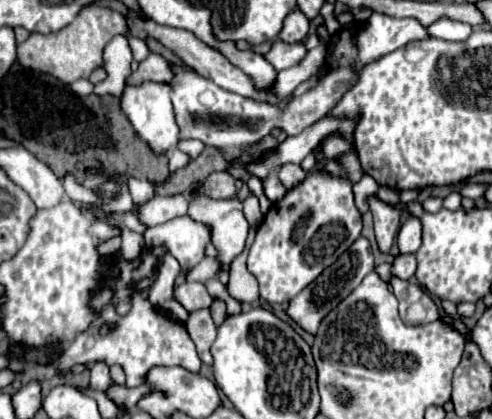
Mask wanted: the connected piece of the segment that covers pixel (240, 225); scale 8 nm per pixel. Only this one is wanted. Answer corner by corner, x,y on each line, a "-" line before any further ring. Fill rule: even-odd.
202,194
190,202
188,216
212,228
212,244
220,252
220,266
228,270
230,260
242,252
248,238
248,218
244,216
242,200
214,200

